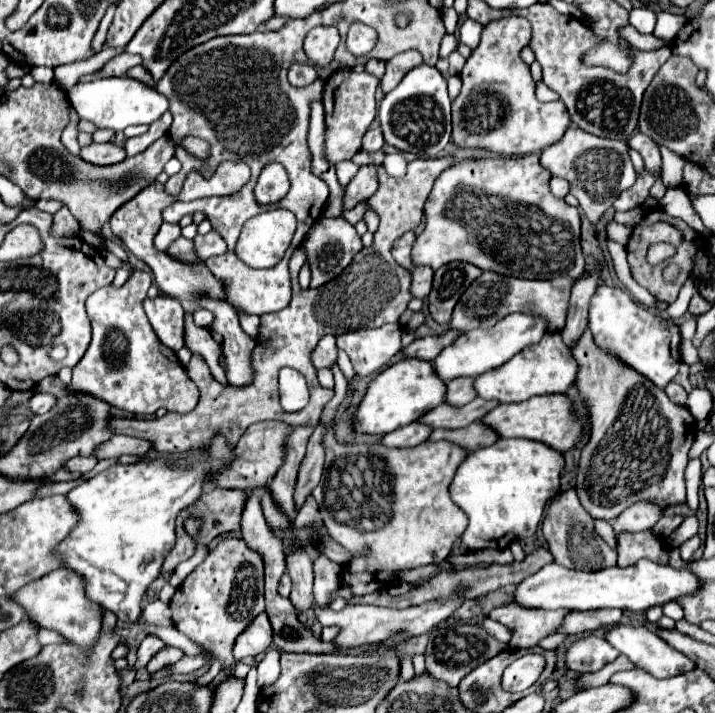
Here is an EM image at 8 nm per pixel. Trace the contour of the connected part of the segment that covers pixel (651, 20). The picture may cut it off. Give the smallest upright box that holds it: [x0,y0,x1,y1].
[628,8,656,34]

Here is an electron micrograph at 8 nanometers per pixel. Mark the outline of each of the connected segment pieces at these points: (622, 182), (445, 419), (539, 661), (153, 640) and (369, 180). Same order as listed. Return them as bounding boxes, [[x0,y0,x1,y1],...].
[[540,128,636,224],[418,398,498,430],[502,654,544,692],[136,636,166,668],[342,164,378,212]]

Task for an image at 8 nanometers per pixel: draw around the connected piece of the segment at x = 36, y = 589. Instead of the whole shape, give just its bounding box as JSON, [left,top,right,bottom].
[12,568,102,650]

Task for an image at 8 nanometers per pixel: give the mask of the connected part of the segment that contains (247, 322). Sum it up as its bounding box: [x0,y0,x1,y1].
[238,312,260,338]

